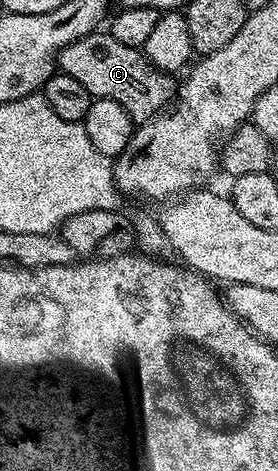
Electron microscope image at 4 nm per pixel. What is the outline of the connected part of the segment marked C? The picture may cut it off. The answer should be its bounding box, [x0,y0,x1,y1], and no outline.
[58,30,178,122]

